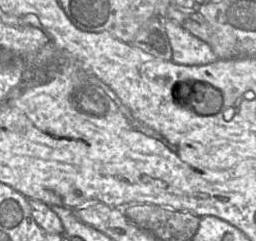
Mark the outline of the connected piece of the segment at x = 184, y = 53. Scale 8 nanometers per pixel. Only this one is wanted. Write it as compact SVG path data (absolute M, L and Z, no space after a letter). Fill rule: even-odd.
M164 18L163 24L171 45L174 63L206 65L219 59L208 43L192 35L174 20Z

